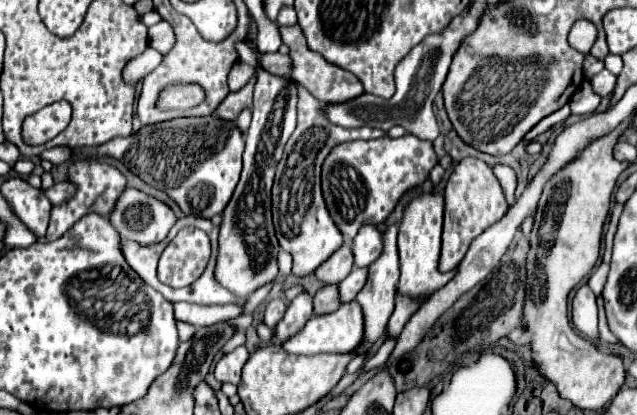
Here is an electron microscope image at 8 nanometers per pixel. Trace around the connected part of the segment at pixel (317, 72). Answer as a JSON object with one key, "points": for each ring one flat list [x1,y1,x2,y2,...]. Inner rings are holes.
{"points":[[299,24,287,26,287,28,281,26,279,32,281,32,281,36,283,36,283,44,289,46,291,76,293,76,301,86,305,86,319,102,327,102,327,104,329,104,329,102,343,102,343,100,351,100,351,98,363,94,363,86,359,84,359,80,357,80,351,72,347,72,347,70,343,70,343,68,339,68,339,66,327,62,319,52,309,50,307,40,305,40,305,34,303,34,303,30,299,28]]}

